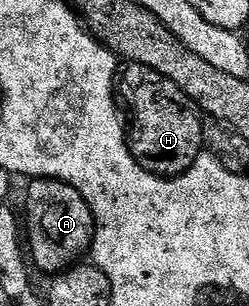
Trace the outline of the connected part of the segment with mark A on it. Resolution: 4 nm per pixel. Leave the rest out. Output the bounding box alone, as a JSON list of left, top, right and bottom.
[26,177,94,275]

